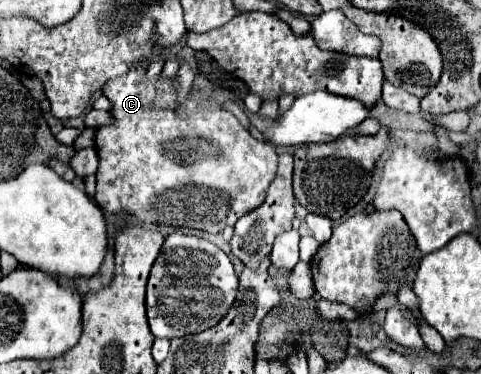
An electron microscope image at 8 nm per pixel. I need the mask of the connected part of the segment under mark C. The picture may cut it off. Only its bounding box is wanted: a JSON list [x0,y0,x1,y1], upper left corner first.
[95,63,277,233]

